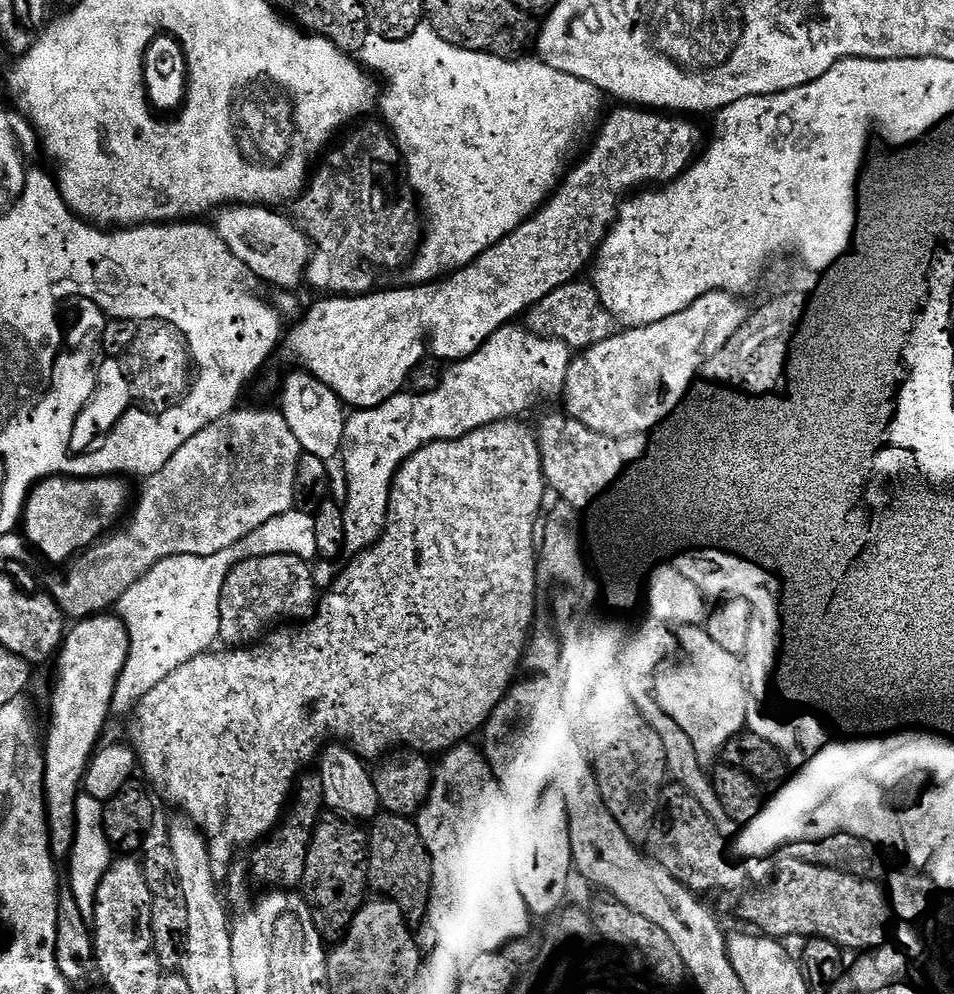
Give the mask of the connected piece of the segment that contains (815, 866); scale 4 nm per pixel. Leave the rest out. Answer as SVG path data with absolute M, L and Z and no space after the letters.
M792 858L788 869L785 872L777 871L763 891L756 890L753 896L743 897L745 900L740 908L740 916L746 923L756 927L753 929L769 938L804 936L829 940L842 949L853 948L856 954L880 950L890 940L890 905L885 889L881 885L879 888L874 881L815 862Z

